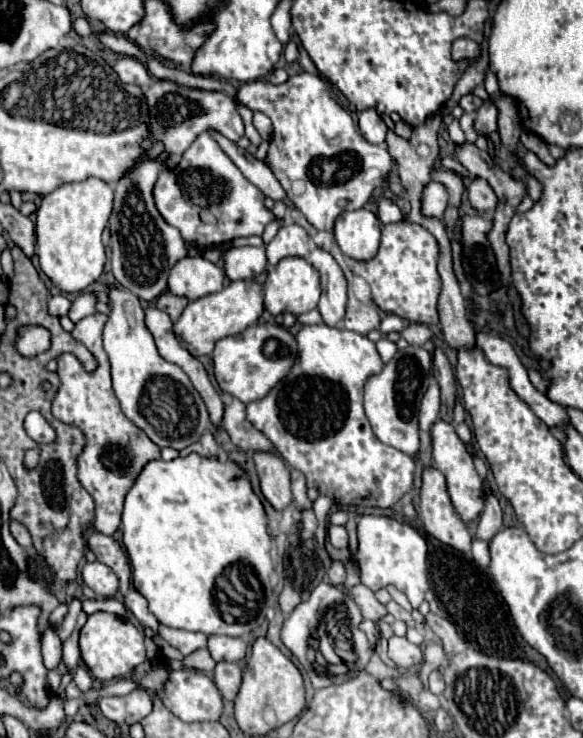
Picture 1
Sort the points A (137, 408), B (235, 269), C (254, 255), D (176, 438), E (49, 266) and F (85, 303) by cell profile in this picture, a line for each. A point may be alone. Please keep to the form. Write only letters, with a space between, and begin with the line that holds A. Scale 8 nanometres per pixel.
A D
B C
E
F

